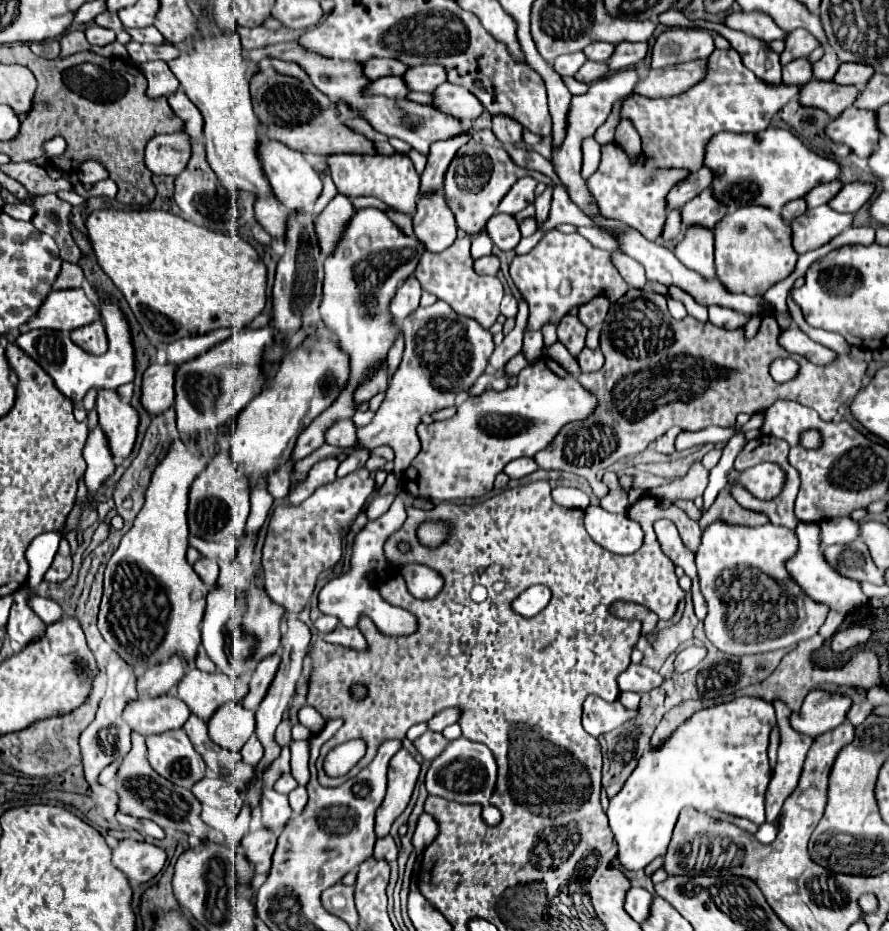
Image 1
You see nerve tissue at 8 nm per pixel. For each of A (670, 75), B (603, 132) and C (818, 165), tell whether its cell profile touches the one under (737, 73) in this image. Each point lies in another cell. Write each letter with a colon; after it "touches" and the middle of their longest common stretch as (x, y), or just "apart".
A: touches (678, 93)
B: touches (621, 108)
C: touches (729, 131)

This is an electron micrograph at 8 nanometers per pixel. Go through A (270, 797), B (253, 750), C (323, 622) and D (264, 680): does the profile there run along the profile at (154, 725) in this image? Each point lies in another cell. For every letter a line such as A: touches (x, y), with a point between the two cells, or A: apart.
A: apart
B: apart
C: apart
D: apart

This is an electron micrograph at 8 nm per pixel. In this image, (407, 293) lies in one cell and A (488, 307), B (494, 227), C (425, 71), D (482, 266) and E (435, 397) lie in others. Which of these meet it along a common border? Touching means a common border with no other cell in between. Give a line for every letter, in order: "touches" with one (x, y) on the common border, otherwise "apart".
A: touches (418, 282)
B: apart
C: apart
D: apart
E: touches (409, 314)

